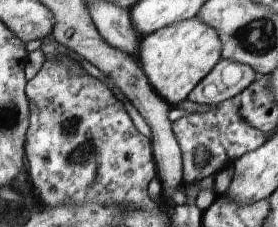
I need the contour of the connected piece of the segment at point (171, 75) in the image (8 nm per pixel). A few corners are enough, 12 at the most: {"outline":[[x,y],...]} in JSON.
{"outline":[[197,16],[140,43],[139,64],[171,107],[223,59]]}

